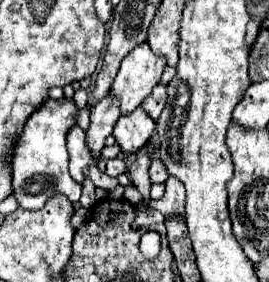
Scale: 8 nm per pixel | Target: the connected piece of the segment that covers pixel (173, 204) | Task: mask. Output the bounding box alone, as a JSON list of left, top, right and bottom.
[149,176,185,218]

